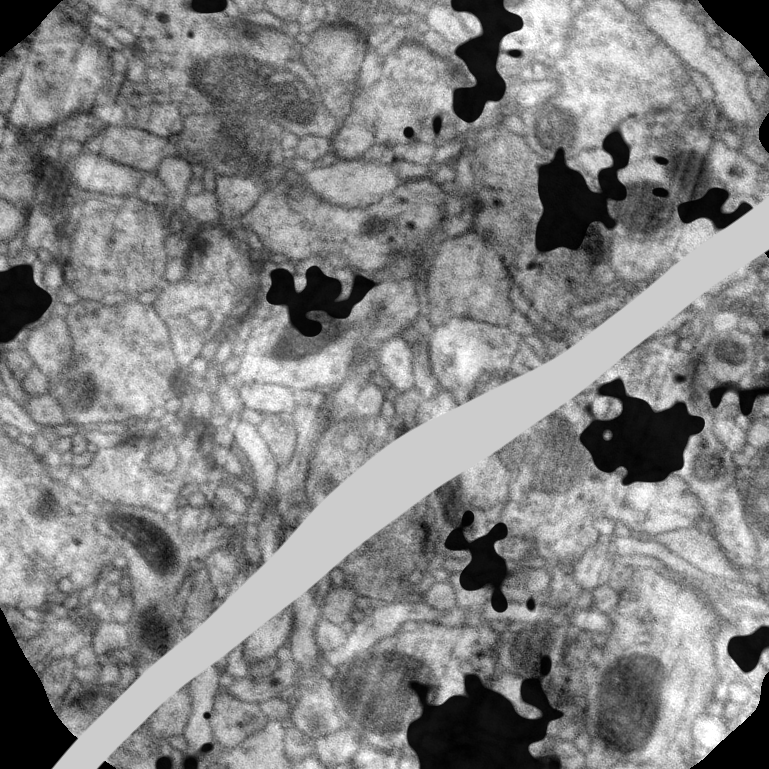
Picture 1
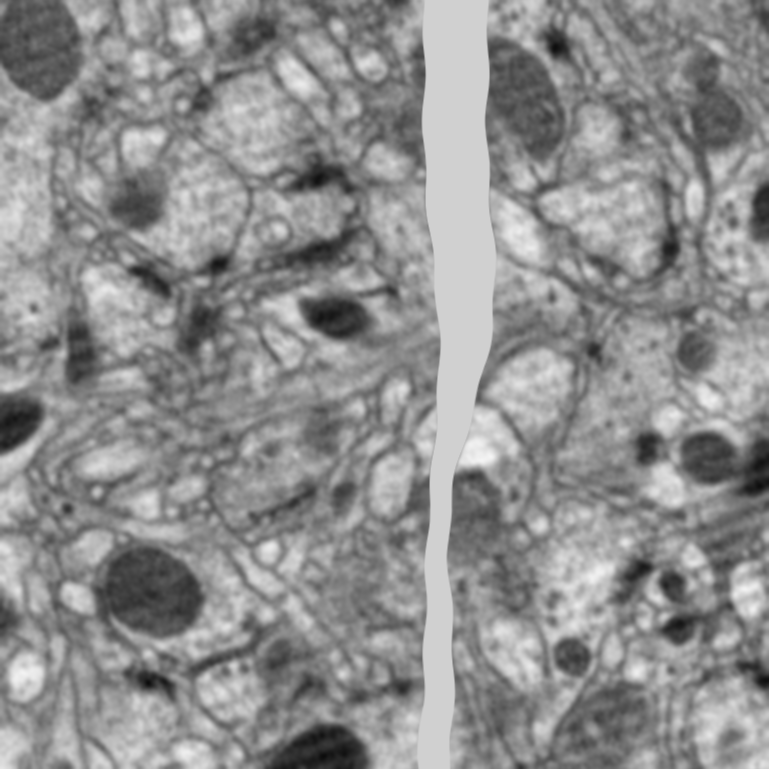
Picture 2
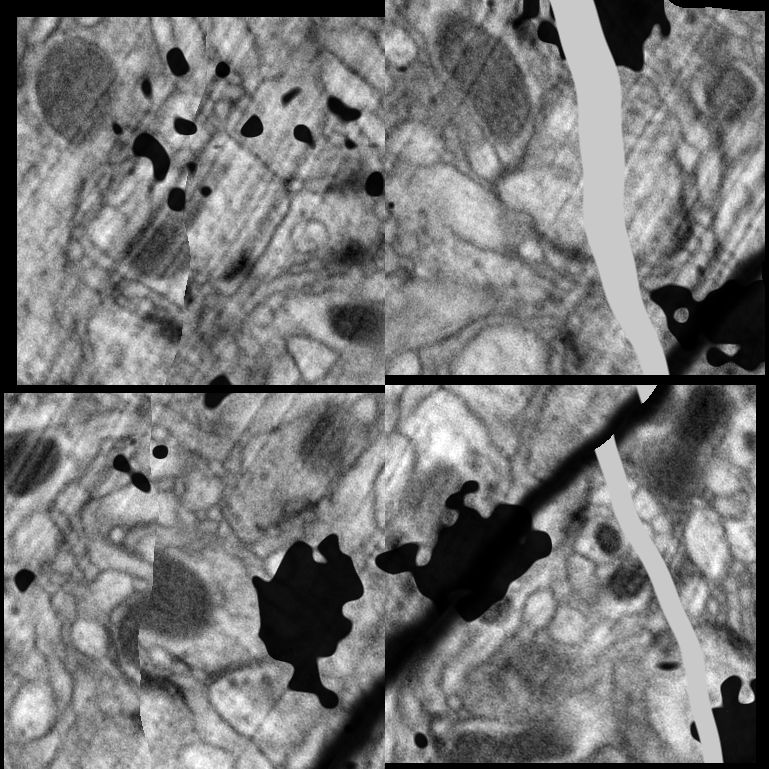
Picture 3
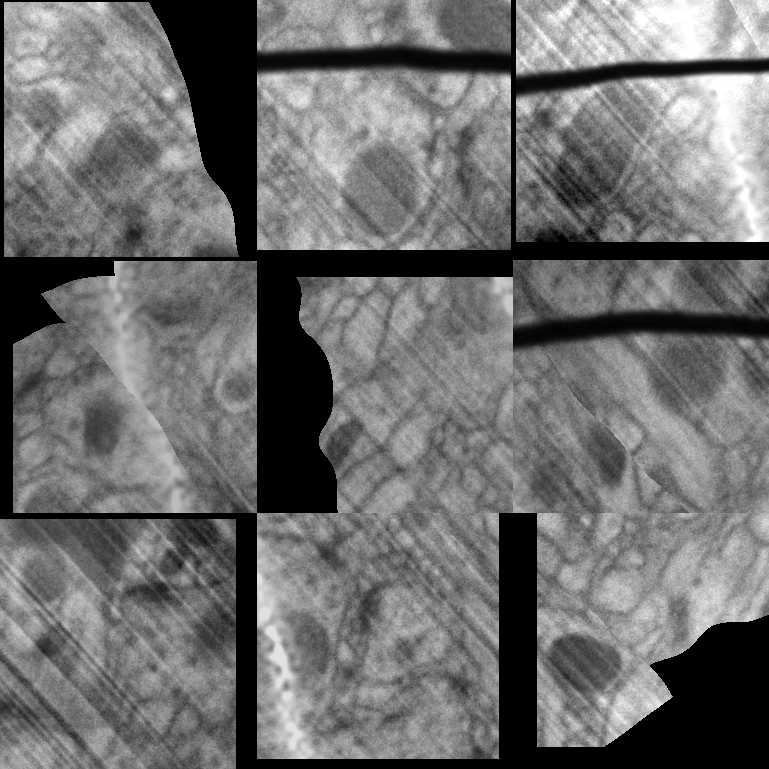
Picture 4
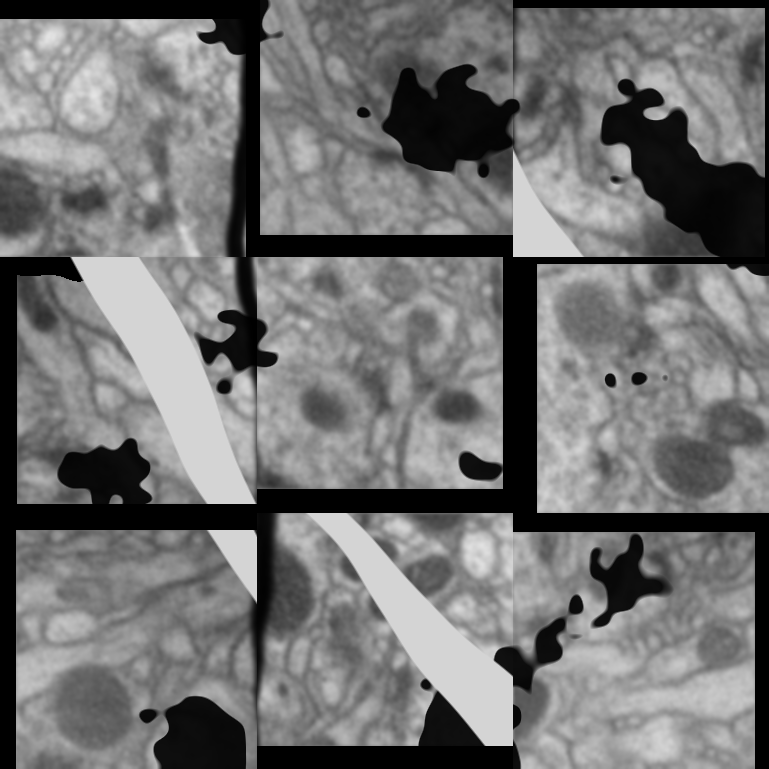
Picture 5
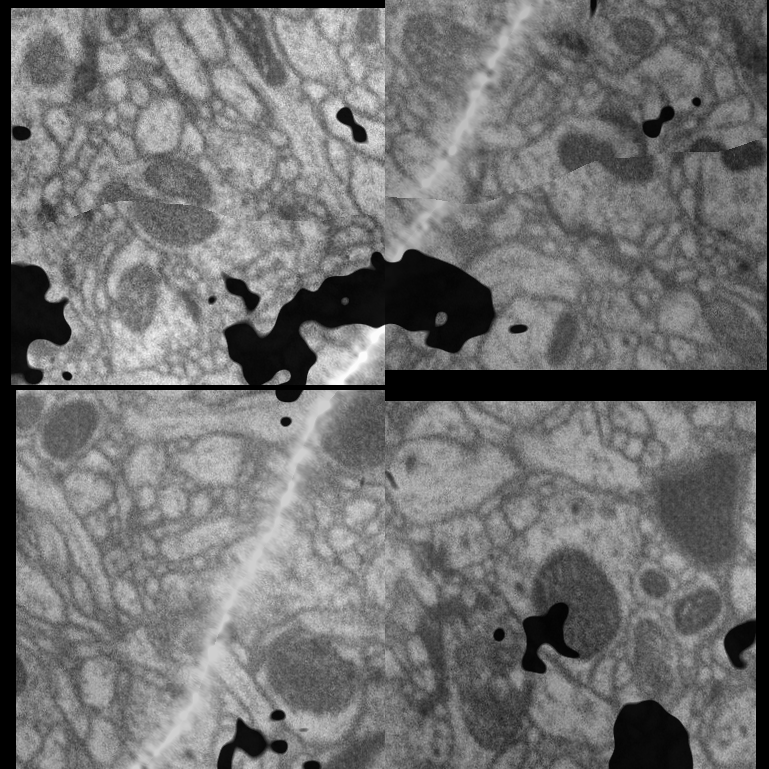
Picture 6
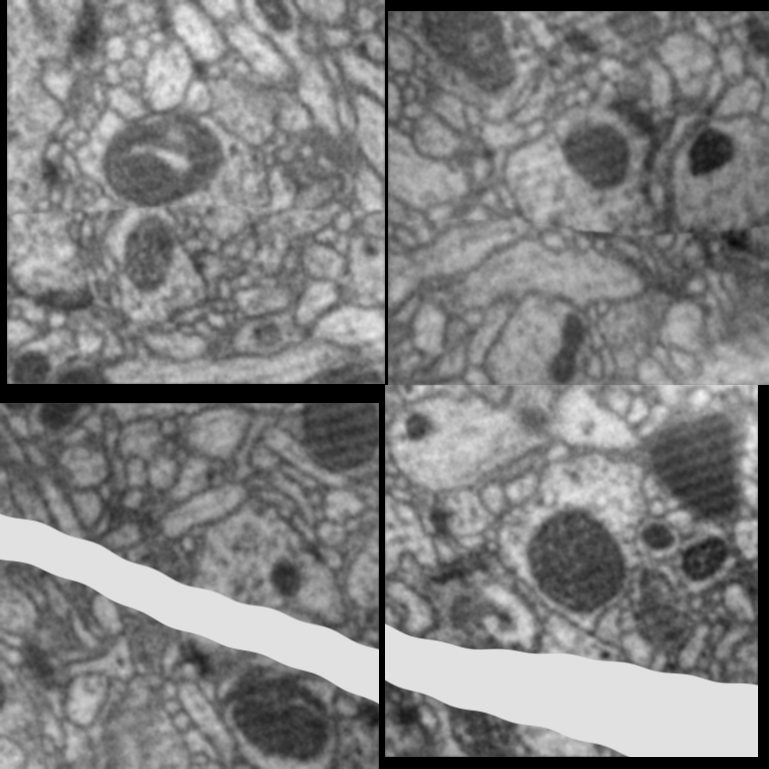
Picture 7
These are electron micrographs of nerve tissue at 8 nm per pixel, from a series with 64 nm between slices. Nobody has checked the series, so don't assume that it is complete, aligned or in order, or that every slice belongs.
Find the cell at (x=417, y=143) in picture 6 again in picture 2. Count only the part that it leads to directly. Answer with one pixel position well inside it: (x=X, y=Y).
(x=384, y=164)

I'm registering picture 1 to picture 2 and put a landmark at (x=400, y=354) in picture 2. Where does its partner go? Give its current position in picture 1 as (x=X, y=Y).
(x=371, y=321)

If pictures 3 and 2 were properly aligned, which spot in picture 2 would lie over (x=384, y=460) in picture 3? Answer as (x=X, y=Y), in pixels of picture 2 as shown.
(x=376, y=451)

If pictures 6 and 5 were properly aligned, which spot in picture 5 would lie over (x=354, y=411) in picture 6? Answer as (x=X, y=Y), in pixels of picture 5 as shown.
(x=87, y=694)

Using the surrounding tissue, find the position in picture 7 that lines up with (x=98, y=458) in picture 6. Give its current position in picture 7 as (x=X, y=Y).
(x=91, y=438)

